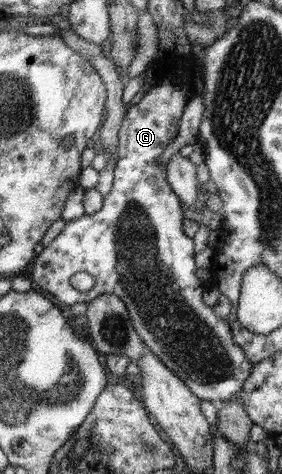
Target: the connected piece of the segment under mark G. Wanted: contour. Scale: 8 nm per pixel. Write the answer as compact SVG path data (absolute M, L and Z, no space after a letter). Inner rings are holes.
M174 42L175 47L171 53L168 60L157 60L159 63L159 70L156 75L156 80L158 85L156 88L149 90L145 93L143 98L139 103L135 105L130 105L125 119L119 128L118 138L119 143L117 146L116 157L118 163L114 168L114 179L111 191L104 197L103 205L100 211L93 215L84 215L77 220L69 220L64 226L63 230L50 242L46 247L43 248L42 253L38 254L34 258L34 266L32 267L32 272L28 274L29 280L36 283L40 288L48 291L50 294L54 295L54 301L61 303L63 305L74 305L85 303L88 304L94 299L98 298L102 294L112 294L126 306L127 312L131 317L132 327L142 338L144 345L149 348L149 350L160 359L160 362L167 366L174 374L181 378L188 388L199 398L204 400L210 400L214 404L218 401L225 401L237 396L237 392L242 388L243 382L248 378L250 374L252 363L248 361L244 351L240 349L240 346L234 342L234 336L231 333L230 324L226 323L224 319L220 319L216 313L214 313L214 308L206 306L202 301L204 288L202 288L203 283L199 275L199 269L194 263L194 241L192 237L186 235L182 230L182 220L184 220L183 206L181 205L178 195L172 190L172 187L168 184L165 168L162 167L162 163L158 161L158 156L162 154L162 151L166 146L170 145L172 142L171 136L176 133L176 126L181 119L183 110L185 109L185 104L190 100L186 95L187 91L190 90L192 84L189 83L188 74L185 71L186 62L184 59L180 58L180 55L176 50L176 42ZM77 272L86 272L94 279L96 279L95 286L88 290L88 292L79 292L76 288L73 288L70 284L70 278Z

